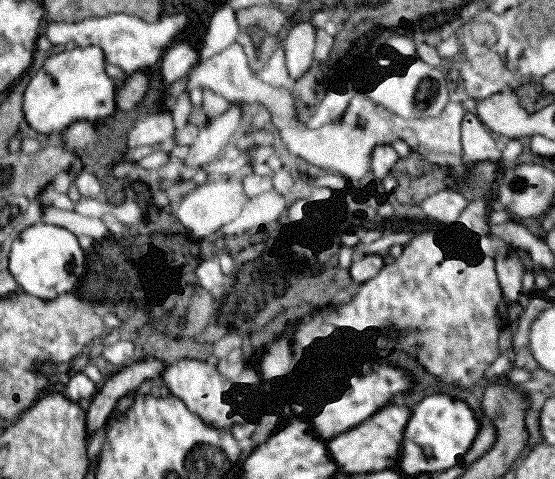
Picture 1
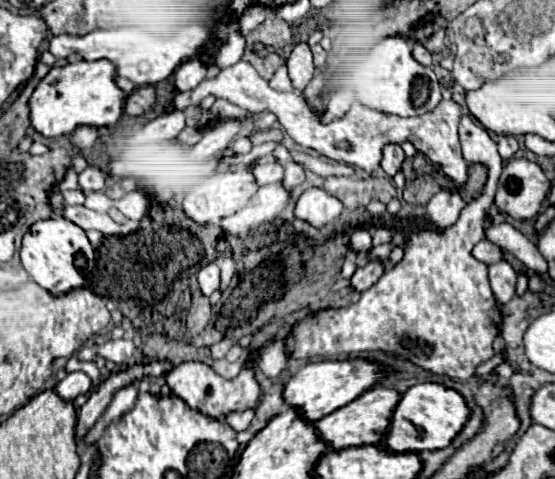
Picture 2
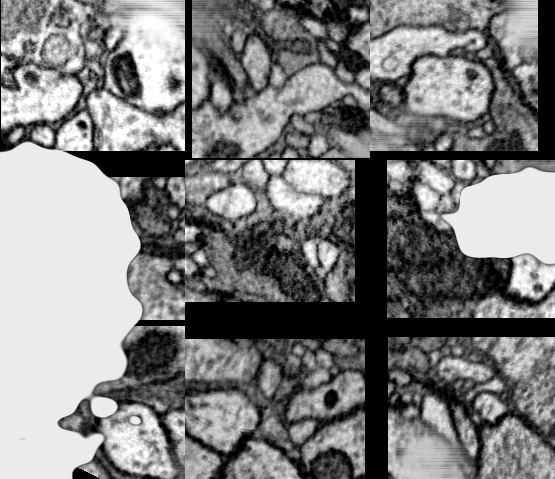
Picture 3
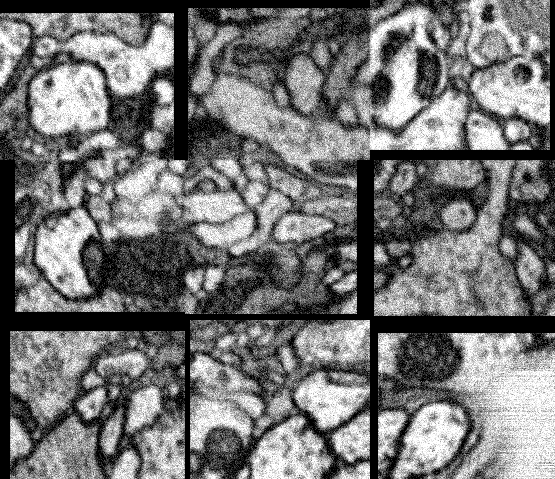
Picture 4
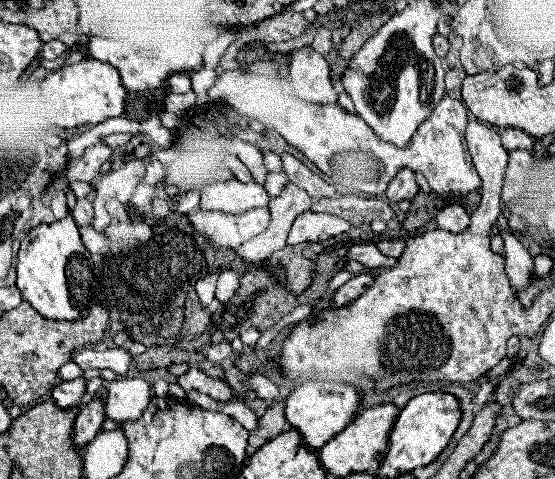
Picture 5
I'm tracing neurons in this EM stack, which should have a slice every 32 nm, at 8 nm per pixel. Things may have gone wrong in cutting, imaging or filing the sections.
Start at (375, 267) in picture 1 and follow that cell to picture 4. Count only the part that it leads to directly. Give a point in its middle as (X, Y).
(350, 283)

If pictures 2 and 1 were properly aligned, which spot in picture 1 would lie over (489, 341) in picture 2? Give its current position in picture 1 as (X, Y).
(496, 342)

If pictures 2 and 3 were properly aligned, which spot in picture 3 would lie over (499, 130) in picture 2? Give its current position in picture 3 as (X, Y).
(50, 120)

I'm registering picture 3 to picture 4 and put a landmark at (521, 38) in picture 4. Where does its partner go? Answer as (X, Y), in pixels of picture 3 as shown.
(28, 42)

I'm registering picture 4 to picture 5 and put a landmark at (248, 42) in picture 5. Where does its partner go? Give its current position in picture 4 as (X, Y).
(243, 46)

